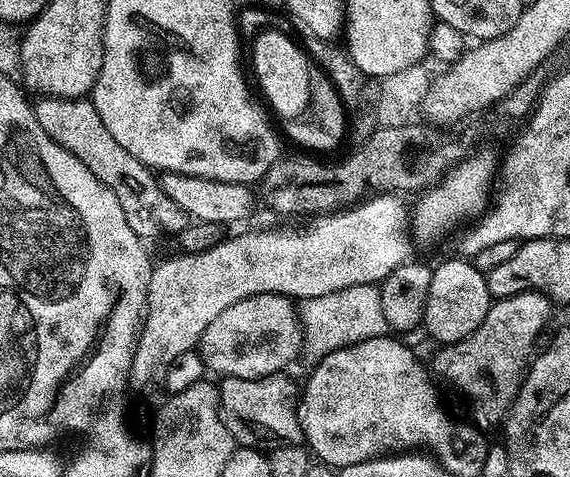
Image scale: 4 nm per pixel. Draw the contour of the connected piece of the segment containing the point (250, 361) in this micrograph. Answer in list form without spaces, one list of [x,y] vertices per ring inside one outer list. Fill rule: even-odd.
[[[258,294],[226,306],[202,334],[198,351],[205,369],[209,373],[217,372],[217,377],[233,376],[234,378],[262,378],[283,373],[284,368],[296,355],[302,352],[302,333],[298,323],[298,308],[287,296],[278,294]]]

